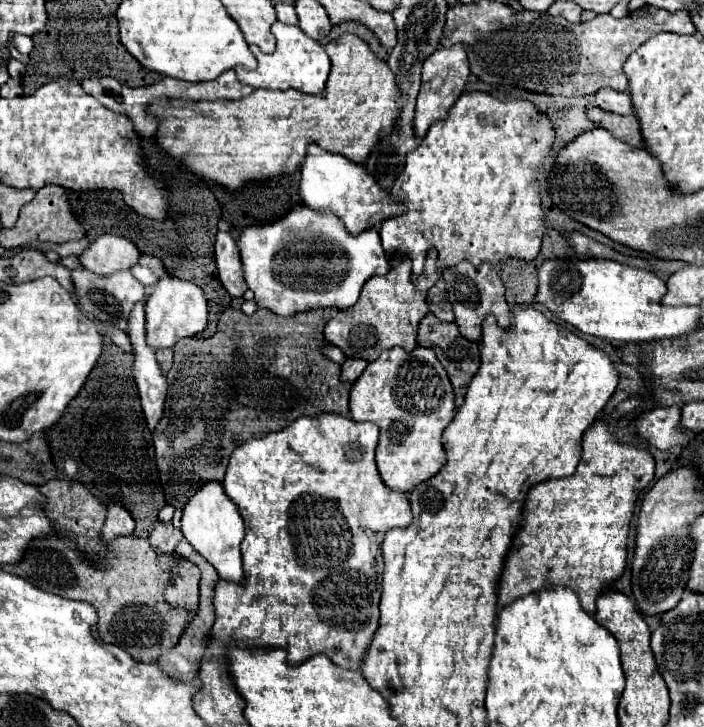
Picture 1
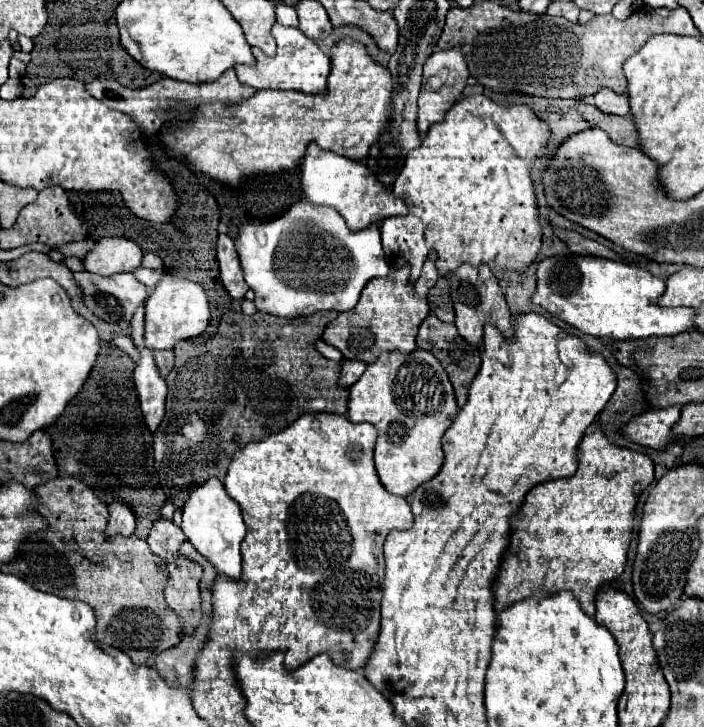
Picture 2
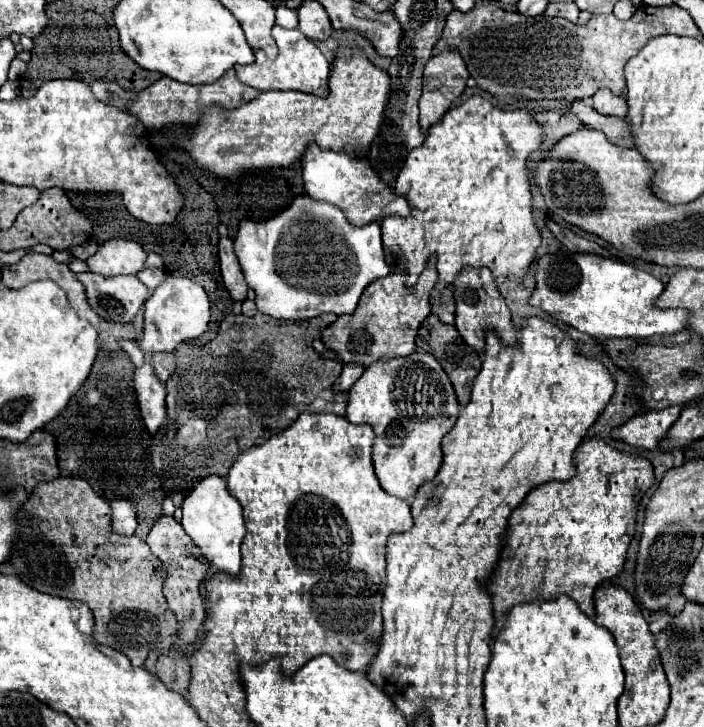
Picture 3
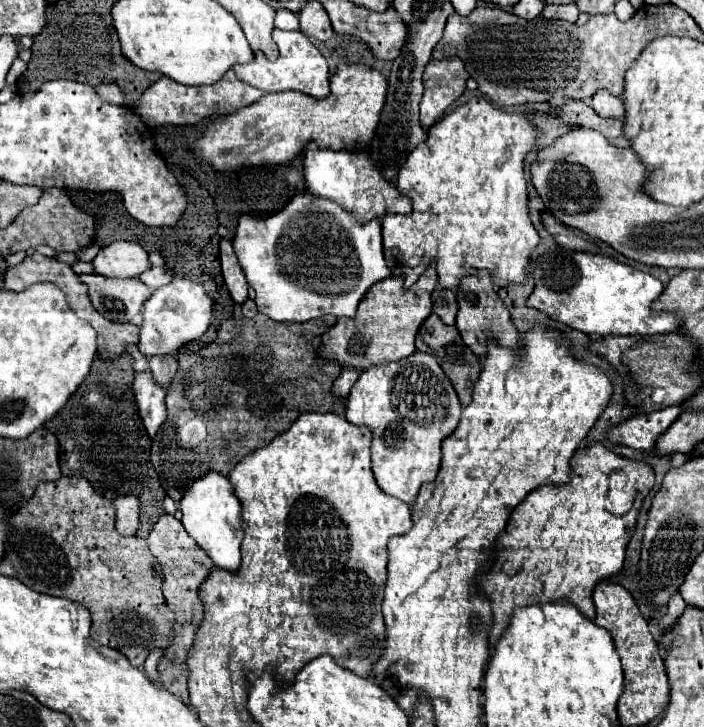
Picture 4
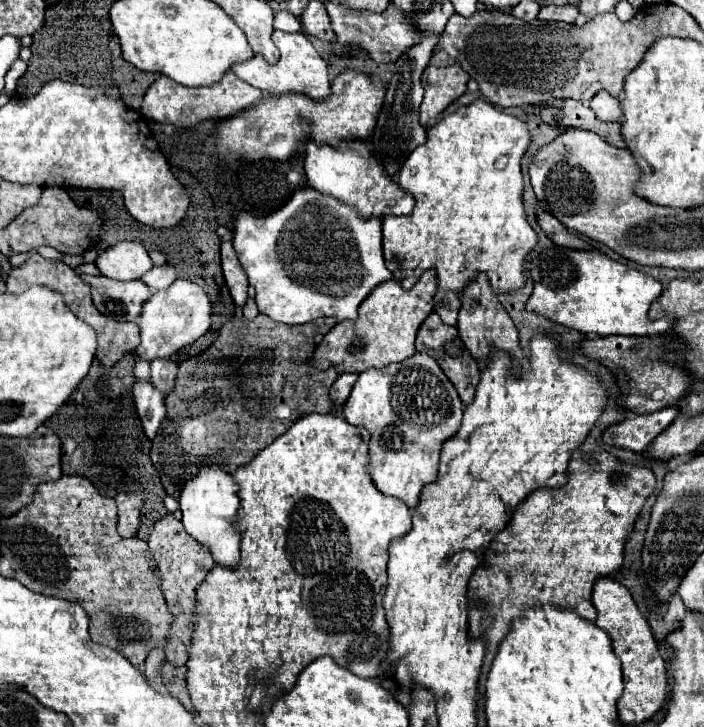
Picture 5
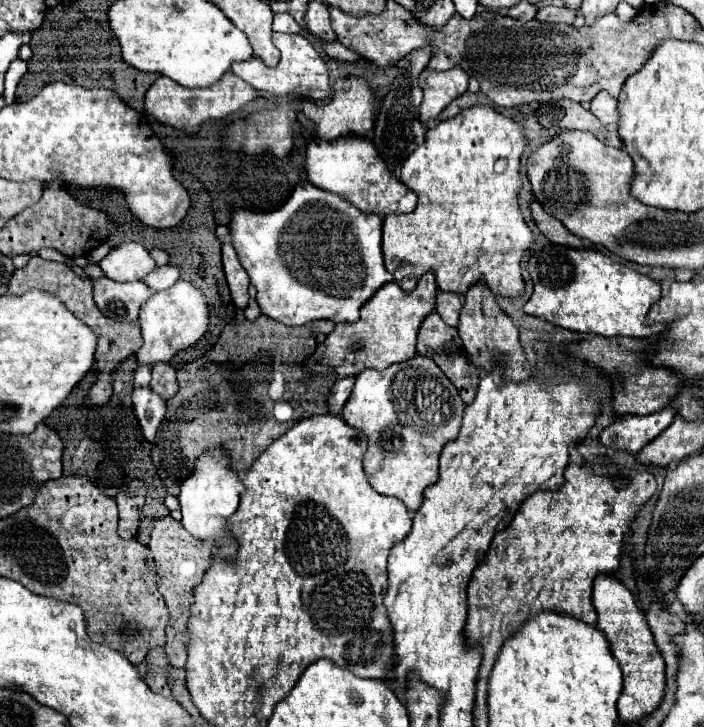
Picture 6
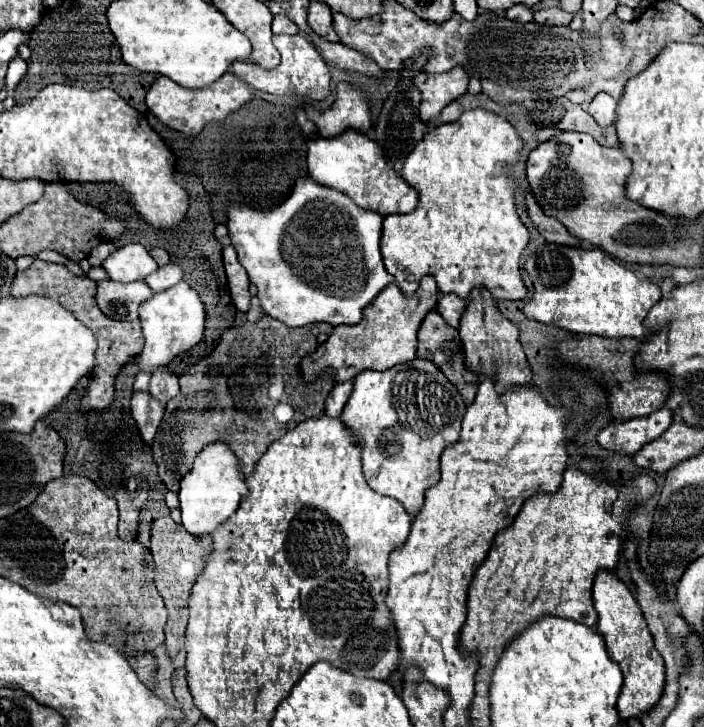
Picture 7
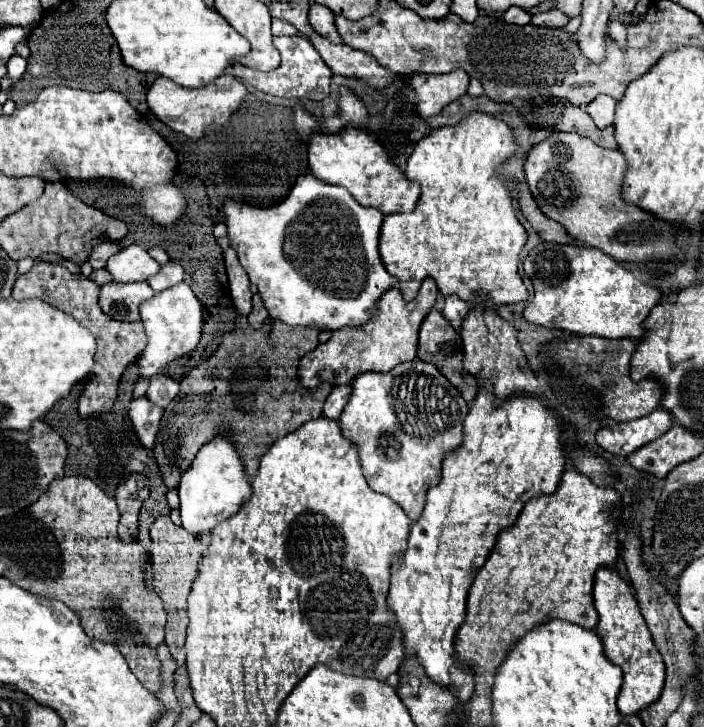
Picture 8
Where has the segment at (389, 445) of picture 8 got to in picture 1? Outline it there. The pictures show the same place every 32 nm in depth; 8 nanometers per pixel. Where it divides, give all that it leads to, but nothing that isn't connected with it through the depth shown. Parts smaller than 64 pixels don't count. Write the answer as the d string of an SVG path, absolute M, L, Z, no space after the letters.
M416 346L412 352L392 348L378 360L368 362L362 376L350 390L350 418L356 422L374 422L380 428L376 464L386 486L398 492L410 492L422 480L428 480L446 464L442 432L456 414L454 392L446 370L432 348Z

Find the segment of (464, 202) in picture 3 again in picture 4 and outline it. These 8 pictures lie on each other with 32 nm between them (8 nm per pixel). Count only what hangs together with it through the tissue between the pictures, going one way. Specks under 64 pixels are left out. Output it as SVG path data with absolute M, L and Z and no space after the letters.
M486 98L468 100L428 128L424 146L420 144L410 152L396 184L400 194L412 200L412 214L410 218L388 214L382 220L386 264L394 276L404 276L404 288L410 288L432 260L436 260L438 280L444 288L456 290L458 280L470 268L488 268L496 288L526 280L526 266L540 236L530 222L524 158L530 150L536 150L538 134L538 126L530 124L526 114L500 112Z

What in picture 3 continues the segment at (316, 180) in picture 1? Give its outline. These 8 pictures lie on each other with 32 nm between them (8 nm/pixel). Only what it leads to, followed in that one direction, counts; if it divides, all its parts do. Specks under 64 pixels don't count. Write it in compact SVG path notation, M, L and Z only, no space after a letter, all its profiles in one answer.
M314 142L306 148L306 154L302 158L302 180L304 180L304 192L312 200L328 202L340 208L352 226L366 226L370 222L380 222L390 214L398 214L398 216L410 214L406 200L394 194L394 190L388 188L376 176L376 172L370 168L370 164L364 158L352 158L348 154L322 150Z

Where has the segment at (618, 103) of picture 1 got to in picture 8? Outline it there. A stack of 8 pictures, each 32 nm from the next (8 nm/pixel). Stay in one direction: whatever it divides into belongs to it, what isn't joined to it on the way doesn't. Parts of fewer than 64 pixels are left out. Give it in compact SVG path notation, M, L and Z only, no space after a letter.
M596 96L588 106L586 112L592 116L592 120L596 122L598 128L606 128L614 124L614 110L616 110L616 100L610 96Z

